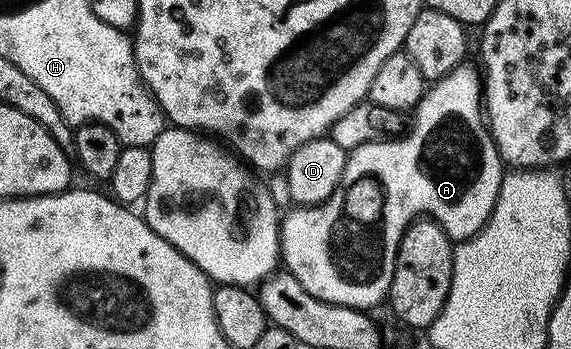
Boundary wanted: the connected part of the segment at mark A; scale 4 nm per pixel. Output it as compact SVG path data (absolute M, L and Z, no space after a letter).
M461 65L454 68L446 78L435 80L425 90L424 96L420 98L420 103L414 108L414 114L411 116L411 118L413 117L412 128L401 139L392 139L389 143L369 141L363 143L360 147L352 147L346 161L346 169L342 173L342 181L327 203L320 203L316 207L297 206L295 209L292 209L296 211L283 216L280 224L280 258L286 270L294 277L298 277L298 285L302 285L302 289L306 289L306 293L310 293L314 298L333 303L334 305L373 309L372 307L378 306L379 303L383 304L387 300L390 281L394 277L394 261L398 253L398 245L402 241L404 230L412 223L415 223L417 219L424 216L435 219L437 225L453 241L471 239L473 235L480 234L483 227L487 225L488 218L492 215L496 198L500 192L500 181L504 178L506 171L502 166L496 142L492 140L492 132L488 130L482 102L481 72L475 66L473 66L474 68L468 66Z

